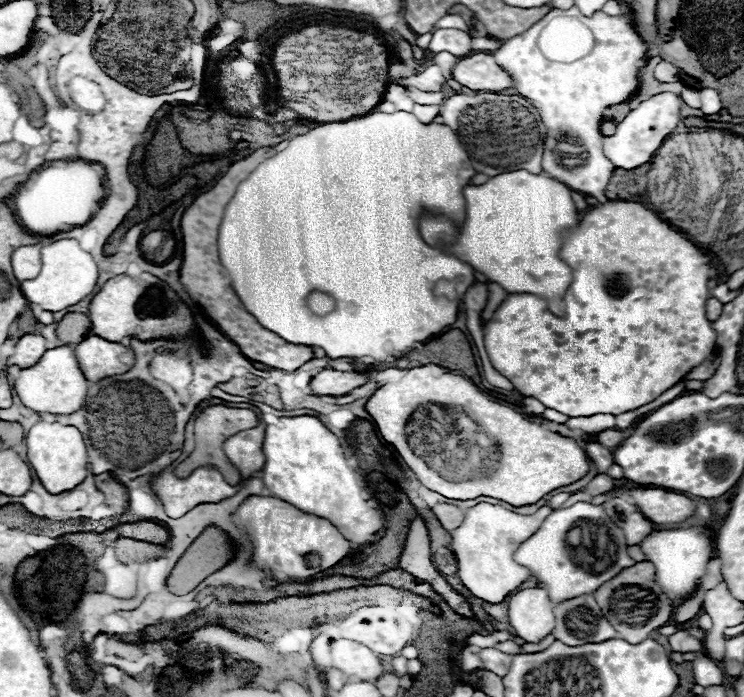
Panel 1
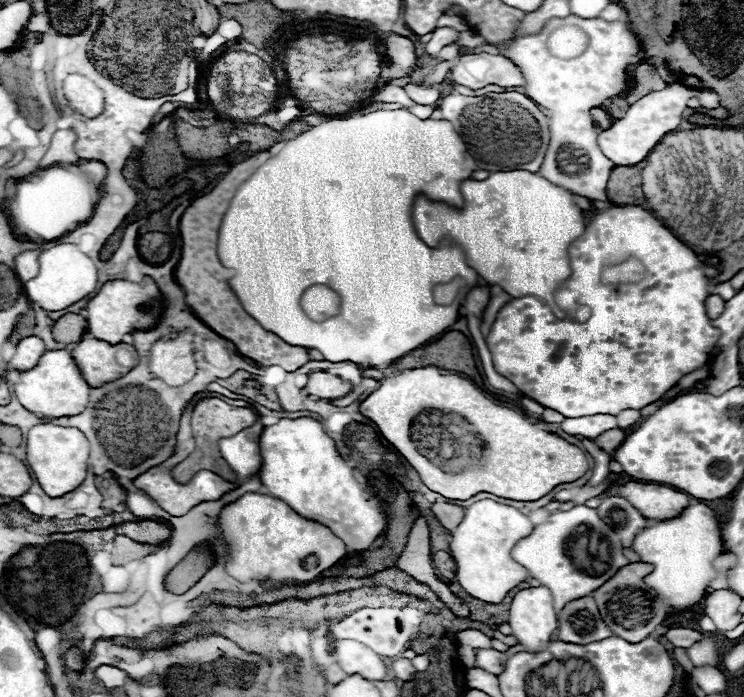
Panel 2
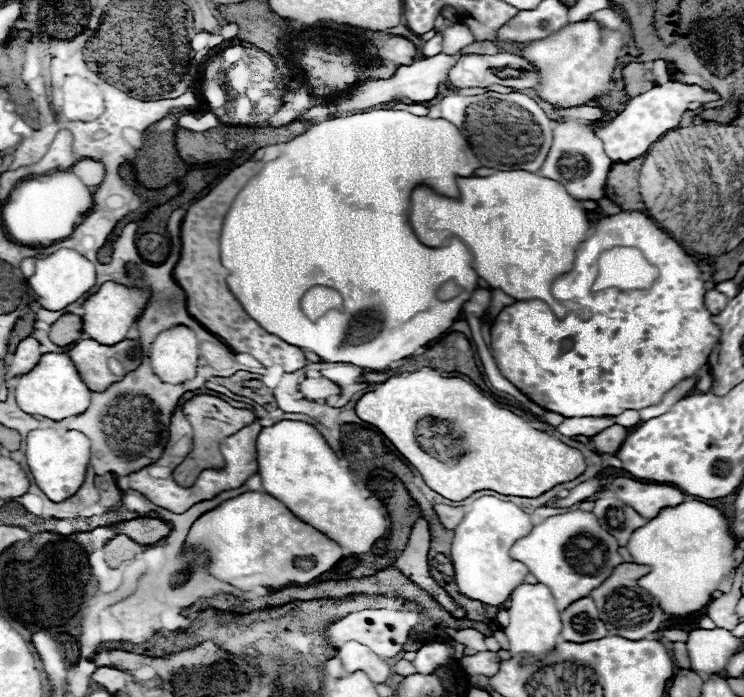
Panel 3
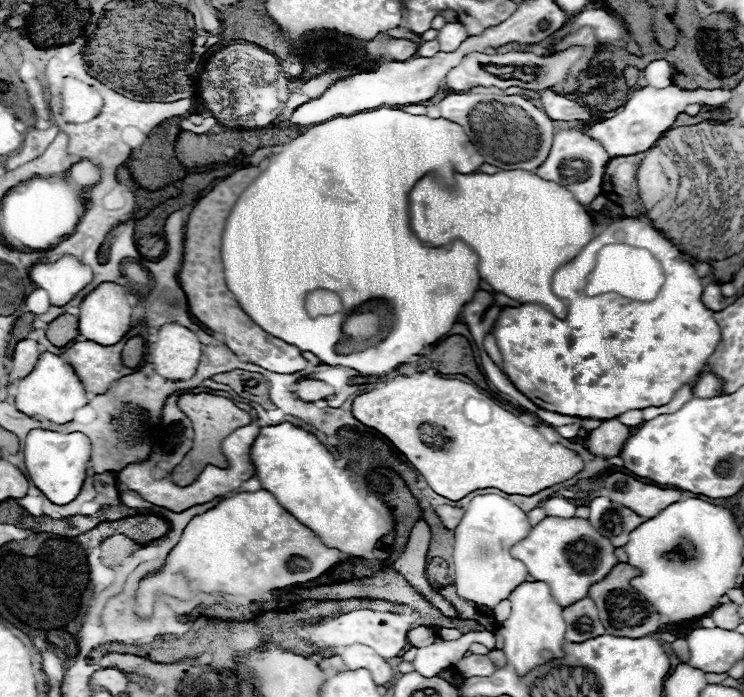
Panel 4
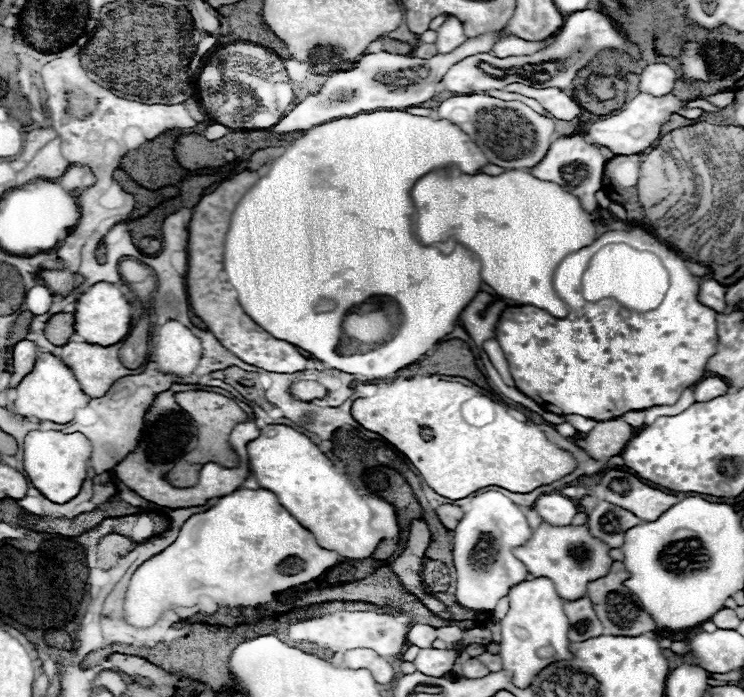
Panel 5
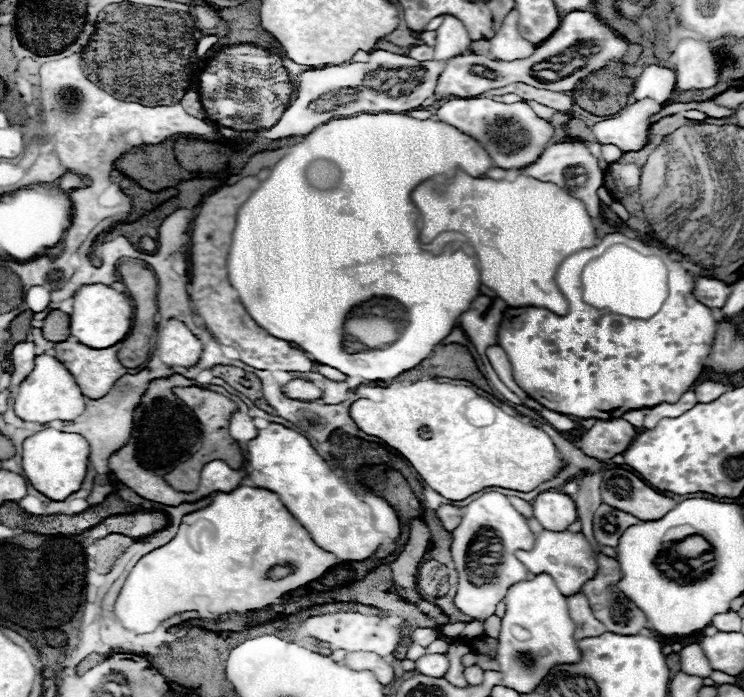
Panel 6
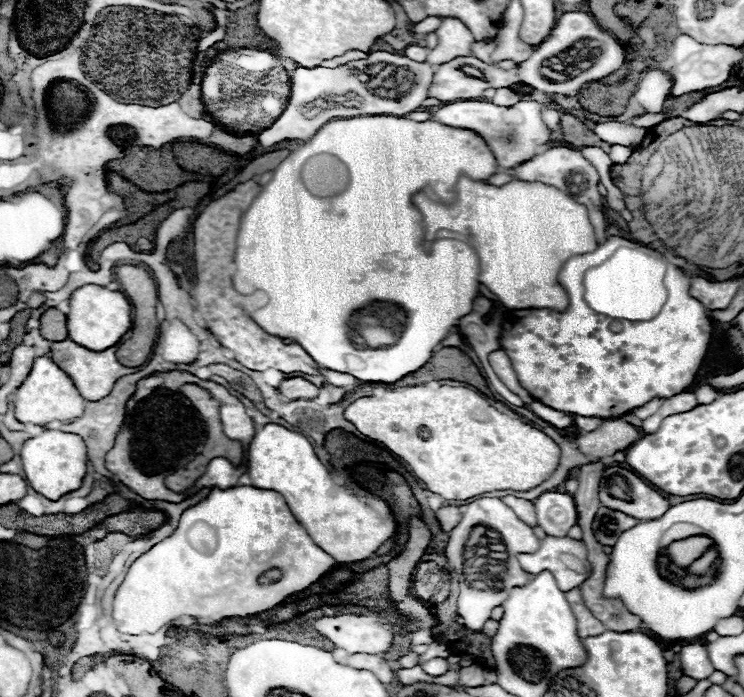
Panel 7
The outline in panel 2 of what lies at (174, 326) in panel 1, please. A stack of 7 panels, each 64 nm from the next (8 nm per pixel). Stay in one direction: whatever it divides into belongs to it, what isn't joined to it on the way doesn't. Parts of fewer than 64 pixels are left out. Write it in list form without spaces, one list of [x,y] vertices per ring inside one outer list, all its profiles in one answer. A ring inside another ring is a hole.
[[[146,276],[140,284],[126,282],[126,280],[110,280],[86,304],[86,312],[88,312],[88,316],[86,316],[88,328],[86,330],[98,340],[104,340],[108,344],[118,344],[122,340],[122,336],[132,330],[150,328],[154,324],[158,306],[160,306],[160,292],[152,278]]]

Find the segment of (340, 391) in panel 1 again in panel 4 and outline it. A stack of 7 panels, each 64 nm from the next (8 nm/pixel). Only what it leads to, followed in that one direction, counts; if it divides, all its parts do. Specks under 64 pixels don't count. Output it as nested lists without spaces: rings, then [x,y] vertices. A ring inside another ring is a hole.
[[[303,379],[296,383],[294,386],[294,392],[298,394],[300,400],[304,402],[316,402],[316,400],[322,400],[322,398],[328,398],[332,394],[330,386],[324,384],[324,382],[318,382],[314,379]]]

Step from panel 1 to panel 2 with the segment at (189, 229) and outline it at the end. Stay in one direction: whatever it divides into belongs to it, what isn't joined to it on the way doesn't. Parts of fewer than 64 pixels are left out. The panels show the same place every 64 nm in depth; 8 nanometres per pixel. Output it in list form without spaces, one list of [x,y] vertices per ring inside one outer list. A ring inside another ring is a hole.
[[[262,150],[256,156],[236,164],[218,184],[216,188],[194,200],[182,220],[180,220],[180,230],[182,230],[182,258],[176,266],[176,280],[182,286],[182,290],[186,292],[186,304],[190,306],[190,310],[216,334],[220,334],[222,338],[230,340],[236,350],[242,356],[248,356],[256,362],[260,362],[262,366],[282,366],[288,372],[298,370],[300,366],[304,366],[310,358],[308,358],[308,350],[306,348],[294,348],[290,344],[286,344],[282,338],[274,336],[272,332],[266,332],[252,316],[246,314],[246,310],[242,308],[242,304],[238,302],[238,298],[234,296],[234,292],[228,286],[228,278],[230,272],[220,264],[216,248],[218,248],[218,230],[222,224],[222,218],[230,206],[230,200],[234,198],[234,192],[240,188],[240,184],[244,180],[248,180],[256,168],[260,168],[264,162],[268,160],[268,152]]]

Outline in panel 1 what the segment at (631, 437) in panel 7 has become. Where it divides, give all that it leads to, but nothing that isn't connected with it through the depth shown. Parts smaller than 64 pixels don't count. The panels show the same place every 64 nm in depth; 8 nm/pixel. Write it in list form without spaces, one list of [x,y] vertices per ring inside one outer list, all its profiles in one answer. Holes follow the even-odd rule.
[[[604,430],[604,432],[600,432],[596,436],[596,442],[606,446],[606,448],[610,448],[610,450],[616,448],[618,444],[622,444],[622,440],[624,440],[624,432],[622,430]]]

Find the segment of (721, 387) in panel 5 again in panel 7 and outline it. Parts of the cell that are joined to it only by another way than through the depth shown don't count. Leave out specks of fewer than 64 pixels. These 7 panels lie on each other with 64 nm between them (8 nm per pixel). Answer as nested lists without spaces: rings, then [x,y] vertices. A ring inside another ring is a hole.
[[[700,386],[698,390],[696,390],[696,398],[698,398],[698,404],[710,404],[712,400],[716,400],[720,396],[720,392],[718,390],[714,390],[714,388],[710,388],[710,386]]]

